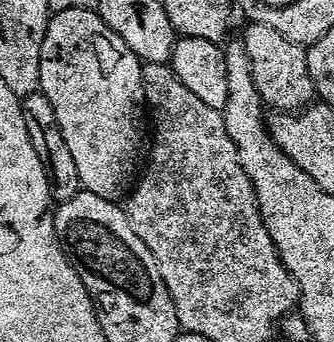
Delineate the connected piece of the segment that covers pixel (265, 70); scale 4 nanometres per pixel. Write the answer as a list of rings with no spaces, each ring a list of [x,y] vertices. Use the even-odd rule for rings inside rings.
[[[254,21],[246,25],[248,27],[241,32],[241,38],[245,53],[249,53],[253,81],[264,104],[268,108],[275,107],[271,109],[279,113],[302,111],[316,98],[315,86],[309,77],[306,50],[269,25]]]

